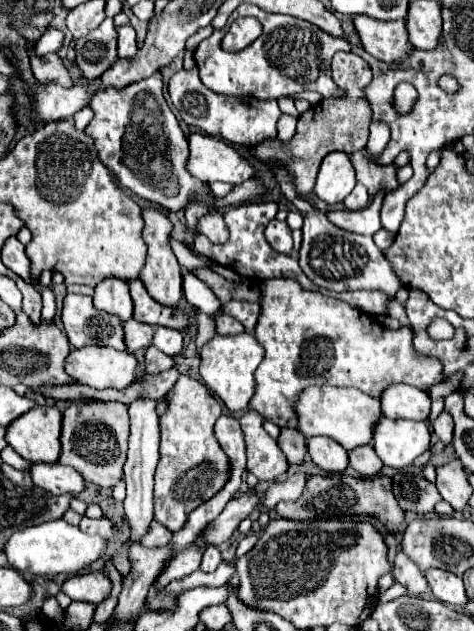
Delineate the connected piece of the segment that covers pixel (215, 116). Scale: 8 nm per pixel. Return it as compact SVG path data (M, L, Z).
M180 69L168 79L168 93L174 103L174 107L180 111L182 119L190 125L196 127L202 133L208 133L212 137L220 137L230 143L238 145L250 145L250 143L260 143L270 137L276 137L276 123L282 115L280 107L276 101L242 101L236 97L222 97L216 95L214 91L206 89L198 77L198 71L186 71Z

